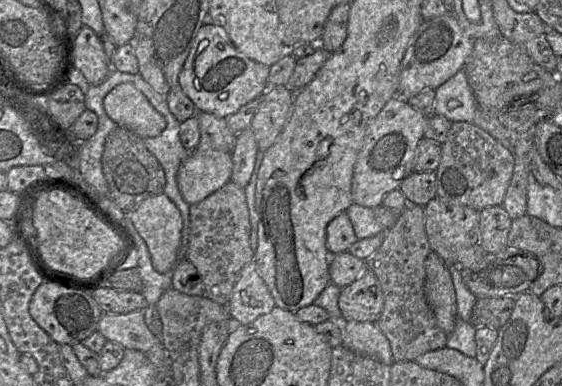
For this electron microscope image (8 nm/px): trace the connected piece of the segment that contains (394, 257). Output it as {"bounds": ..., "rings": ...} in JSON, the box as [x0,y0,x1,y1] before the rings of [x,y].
{"bounds":[366,204,447,361],"rings":[[[409,204],[396,223],[385,231],[381,246],[366,261],[382,287],[384,306],[378,327],[389,340],[393,360],[414,361],[418,356],[446,347],[447,334],[438,326],[425,296],[425,260],[431,252],[425,231],[424,206]]]}

